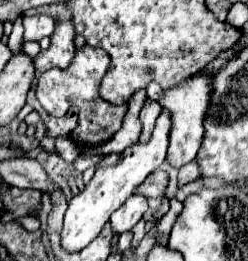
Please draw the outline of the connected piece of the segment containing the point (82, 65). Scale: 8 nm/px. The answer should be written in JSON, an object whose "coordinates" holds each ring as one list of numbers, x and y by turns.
{"coordinates":[[85,44,83,48,77,48,75,58,65,72,63,70,47,70,39,78,39,84,35,90,37,100,41,102,41,106,49,114,61,114,61,110,65,110,65,106,77,106,79,108,79,124,77,124,75,132,71,134,75,144,99,146,99,144,107,142,121,128,127,106,125,104,113,106,109,102,105,102,97,92,99,82,105,76,107,68,109,68,109,54,101,48,93,48,93,46]]}

